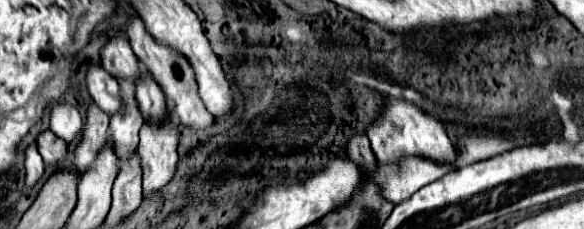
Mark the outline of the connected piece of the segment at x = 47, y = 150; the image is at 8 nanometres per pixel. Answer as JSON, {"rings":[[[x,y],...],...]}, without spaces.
{"rings":[[[45,131],[37,137],[37,149],[47,165],[57,165],[67,157],[67,143],[55,137],[51,131]]]}

